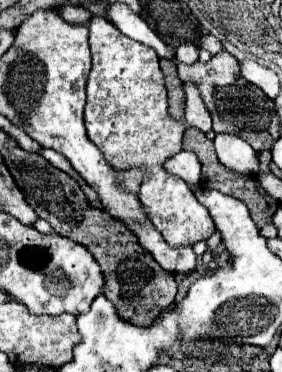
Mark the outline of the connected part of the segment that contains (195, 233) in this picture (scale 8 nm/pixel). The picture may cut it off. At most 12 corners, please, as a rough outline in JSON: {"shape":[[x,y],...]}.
{"shape":[[119,32],[91,42],[85,128],[171,246],[215,224],[163,164],[187,126],[211,130],[199,90],[167,112],[155,50]]}

